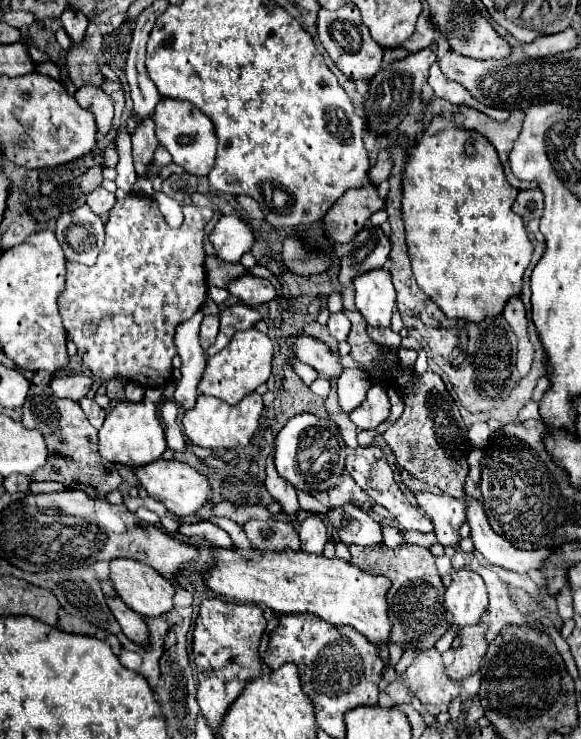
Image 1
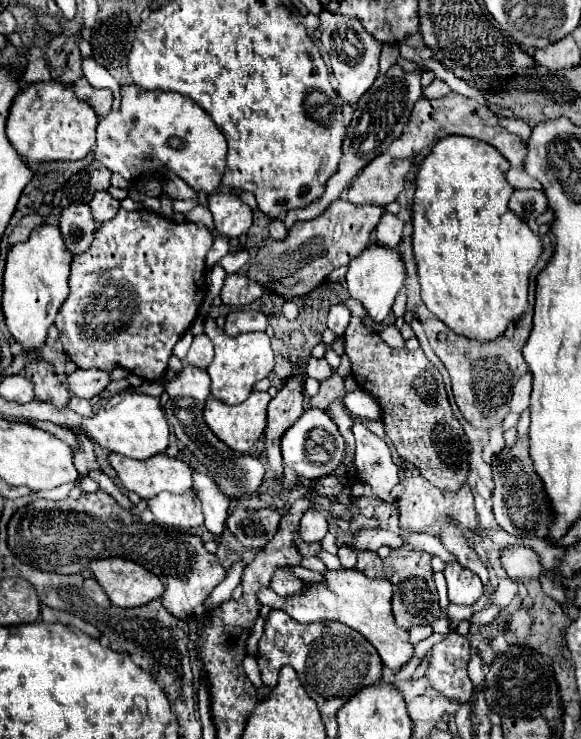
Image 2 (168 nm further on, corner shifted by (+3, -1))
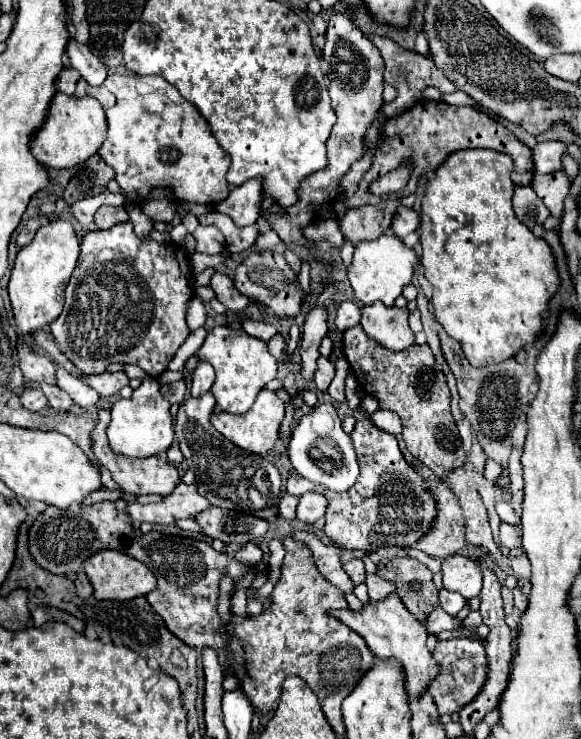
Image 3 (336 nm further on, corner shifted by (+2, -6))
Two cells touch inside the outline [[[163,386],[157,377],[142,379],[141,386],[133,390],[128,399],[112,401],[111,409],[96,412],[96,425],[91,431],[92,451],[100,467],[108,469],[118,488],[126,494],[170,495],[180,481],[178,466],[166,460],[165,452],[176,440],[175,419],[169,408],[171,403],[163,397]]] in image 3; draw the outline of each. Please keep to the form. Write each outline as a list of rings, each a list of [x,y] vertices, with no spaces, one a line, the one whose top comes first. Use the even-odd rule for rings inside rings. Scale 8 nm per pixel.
[[[157,377],[142,379],[141,386],[133,390],[128,399],[118,398],[112,401],[110,422],[106,434],[114,453],[124,457],[143,459],[157,455],[165,455],[167,449],[176,440],[174,433],[175,419],[169,408],[171,403],[163,397],[163,386]]]
[[[101,409],[96,412],[96,425],[91,431],[92,451],[96,457],[96,462],[100,467],[108,469],[113,476],[118,488],[126,494],[131,495],[150,495],[161,494],[170,495],[180,481],[178,466],[169,463],[165,456],[157,455],[145,457],[143,459],[124,457],[121,454],[114,453],[106,434],[106,427],[110,422],[110,409]]]

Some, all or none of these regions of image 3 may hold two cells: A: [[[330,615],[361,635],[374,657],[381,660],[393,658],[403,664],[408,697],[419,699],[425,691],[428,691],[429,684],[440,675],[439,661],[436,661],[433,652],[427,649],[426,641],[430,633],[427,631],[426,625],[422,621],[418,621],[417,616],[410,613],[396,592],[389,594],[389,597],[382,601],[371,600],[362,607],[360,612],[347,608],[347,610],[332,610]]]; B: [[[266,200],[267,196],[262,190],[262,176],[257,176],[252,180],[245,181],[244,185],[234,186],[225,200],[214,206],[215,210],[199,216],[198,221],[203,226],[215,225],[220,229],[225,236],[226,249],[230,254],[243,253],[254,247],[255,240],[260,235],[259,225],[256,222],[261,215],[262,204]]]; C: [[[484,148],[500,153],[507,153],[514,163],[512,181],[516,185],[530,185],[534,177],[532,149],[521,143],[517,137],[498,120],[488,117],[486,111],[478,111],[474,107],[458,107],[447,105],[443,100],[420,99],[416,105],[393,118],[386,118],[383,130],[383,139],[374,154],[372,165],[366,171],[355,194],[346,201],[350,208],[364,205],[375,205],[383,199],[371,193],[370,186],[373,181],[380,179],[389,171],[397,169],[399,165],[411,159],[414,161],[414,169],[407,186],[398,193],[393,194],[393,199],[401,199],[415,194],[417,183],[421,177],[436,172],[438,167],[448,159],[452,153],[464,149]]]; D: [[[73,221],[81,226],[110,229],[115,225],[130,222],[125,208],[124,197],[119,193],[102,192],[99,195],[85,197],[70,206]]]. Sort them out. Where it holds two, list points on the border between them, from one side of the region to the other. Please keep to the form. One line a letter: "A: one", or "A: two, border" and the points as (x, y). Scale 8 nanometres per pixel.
A: one
B: two, border (214, 210), (227, 214), (239, 227), (255, 222)
C: one
D: two, border (124, 204), (103, 205), (93, 217), (93, 226)

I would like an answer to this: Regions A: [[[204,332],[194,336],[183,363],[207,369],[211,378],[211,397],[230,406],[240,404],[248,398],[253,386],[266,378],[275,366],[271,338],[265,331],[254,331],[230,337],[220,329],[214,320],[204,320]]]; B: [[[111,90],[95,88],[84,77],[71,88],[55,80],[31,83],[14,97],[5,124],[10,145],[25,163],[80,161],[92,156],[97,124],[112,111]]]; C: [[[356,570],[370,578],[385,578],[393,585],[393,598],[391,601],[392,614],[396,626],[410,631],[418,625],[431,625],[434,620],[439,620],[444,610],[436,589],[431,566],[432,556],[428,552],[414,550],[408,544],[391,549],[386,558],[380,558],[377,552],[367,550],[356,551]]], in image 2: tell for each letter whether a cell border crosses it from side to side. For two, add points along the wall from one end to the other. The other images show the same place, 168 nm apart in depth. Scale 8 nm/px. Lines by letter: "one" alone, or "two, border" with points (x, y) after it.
A: two, border (203, 332), (211, 342), (214, 353), (207, 369)
B: two, border (71, 87), (73, 93), (85, 101), (99, 118)
C: one

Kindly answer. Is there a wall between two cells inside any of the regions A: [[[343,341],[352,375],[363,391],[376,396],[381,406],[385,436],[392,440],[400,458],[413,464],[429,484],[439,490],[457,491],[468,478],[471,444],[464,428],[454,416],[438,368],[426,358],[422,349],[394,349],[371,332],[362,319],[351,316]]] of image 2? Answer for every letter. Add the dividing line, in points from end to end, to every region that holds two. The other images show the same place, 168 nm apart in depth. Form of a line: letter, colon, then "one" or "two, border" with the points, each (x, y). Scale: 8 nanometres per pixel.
A: one

